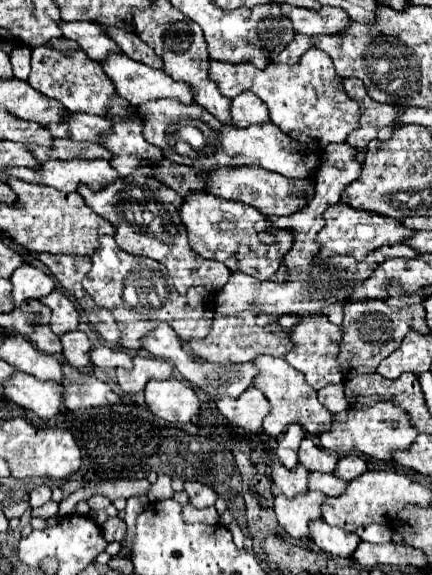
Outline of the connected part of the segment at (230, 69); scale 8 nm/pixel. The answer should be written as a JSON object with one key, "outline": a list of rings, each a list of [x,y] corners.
{"outline":[[[317,48],[305,52],[293,66],[269,64],[265,70],[259,70],[253,64],[227,64],[211,60],[209,78],[227,98],[239,96],[241,92],[251,92],[261,98],[269,108],[271,122],[287,136],[303,144],[317,142],[323,150],[331,142],[345,142],[349,132],[359,128],[361,108],[357,100],[345,94],[345,88],[341,88],[341,78],[333,72],[333,62]]]}

